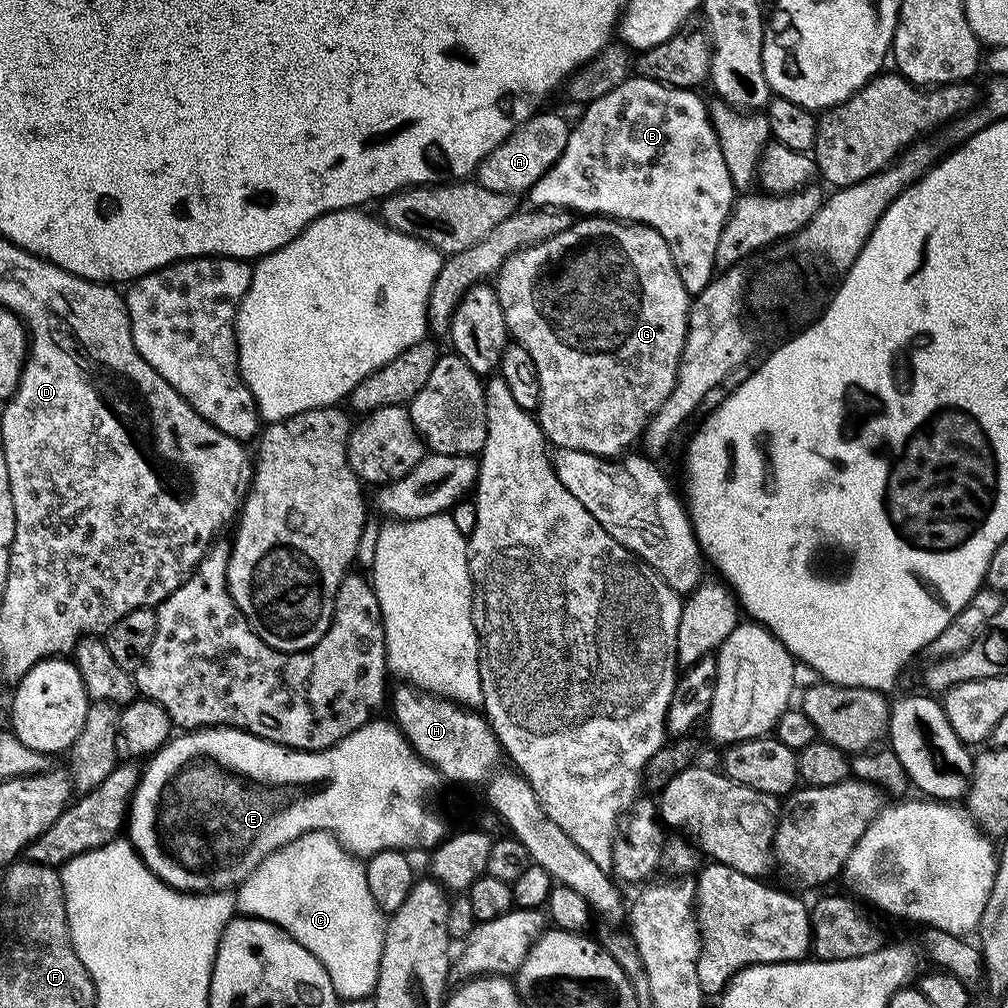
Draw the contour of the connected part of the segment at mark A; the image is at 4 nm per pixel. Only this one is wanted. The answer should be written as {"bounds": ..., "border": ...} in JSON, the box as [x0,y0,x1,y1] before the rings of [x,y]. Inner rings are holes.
{"bounds":[474,110,570,193],"border":[[[541,110],[535,116],[520,125],[497,146],[474,173],[475,183],[486,186],[486,190],[495,192],[527,193],[528,189],[558,162],[562,150],[566,150],[566,142],[570,131],[569,121],[564,121],[556,112]]]}

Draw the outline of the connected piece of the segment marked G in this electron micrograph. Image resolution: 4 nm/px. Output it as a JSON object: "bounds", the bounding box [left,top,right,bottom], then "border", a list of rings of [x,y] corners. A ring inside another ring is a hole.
{"bounds":[494,216,690,458],"border":[[[584,216],[577,220],[580,220],[577,224],[576,221],[569,223],[566,230],[543,240],[541,244],[530,244],[506,258],[494,277],[494,287],[498,302],[502,302],[502,314],[506,318],[509,337],[515,343],[526,346],[526,351],[530,353],[530,358],[534,358],[534,366],[538,369],[538,382],[542,386],[538,419],[545,441],[557,449],[569,448],[595,456],[620,458],[631,449],[628,447],[635,440],[637,443],[643,437],[650,418],[664,405],[666,398],[670,396],[670,390],[674,390],[682,346],[688,333],[690,293],[686,286],[682,286],[682,278],[678,278],[678,270],[674,266],[668,243],[653,228],[648,228],[645,224],[613,220],[611,216]]]}

